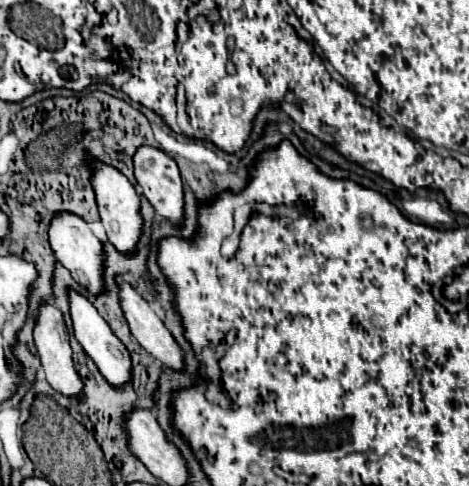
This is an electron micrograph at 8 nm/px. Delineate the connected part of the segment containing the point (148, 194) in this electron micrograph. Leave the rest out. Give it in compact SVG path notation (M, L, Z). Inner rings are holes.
M142 145L136 149L134 157L134 177L144 193L144 197L152 203L152 207L166 219L170 219L172 223L180 223L182 221L182 181L180 181L180 173L178 167L174 163L174 159L170 155L166 155L162 149L156 147L148 147Z

